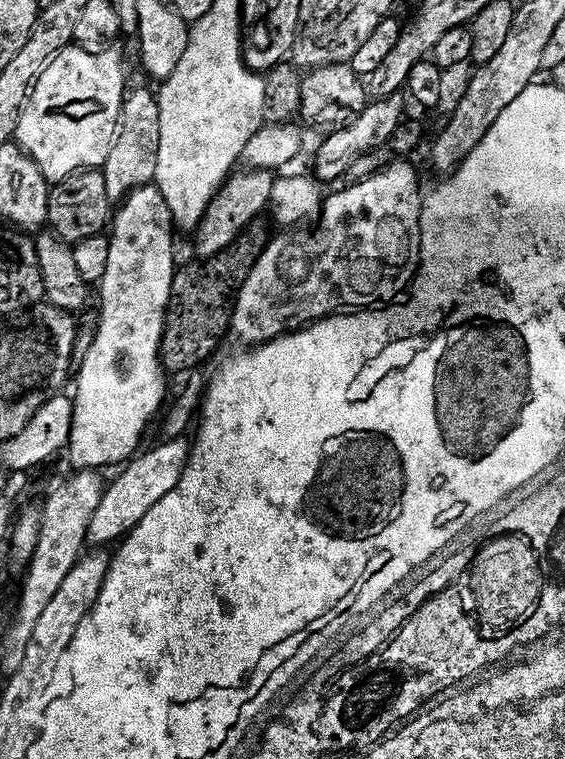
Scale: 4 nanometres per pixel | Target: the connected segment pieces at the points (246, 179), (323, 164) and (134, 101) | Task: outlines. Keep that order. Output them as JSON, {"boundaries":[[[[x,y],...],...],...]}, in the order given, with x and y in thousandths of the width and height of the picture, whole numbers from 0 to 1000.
{"boundaries":[[[[471,224],[430,225],[425,229],[409,231],[370,269],[359,290],[343,308],[349,332],[345,336],[352,341],[389,333],[400,324],[423,315],[423,311],[437,302],[434,299],[464,277],[469,278],[474,274],[478,256],[483,254],[483,245],[488,238],[487,231]]],[[[703,124],[681,132],[658,132],[641,145],[641,150],[627,161],[609,169],[598,169],[579,175],[581,179],[566,190],[559,200],[559,212],[554,213],[550,225],[568,244],[582,245],[596,237],[607,238],[609,231],[621,217],[641,204],[671,200],[688,188],[692,179],[717,157],[713,125]]],[[[241,116],[219,128],[212,142],[212,161],[205,165],[205,182],[181,223],[188,235],[191,262],[218,265],[239,248],[264,246],[280,224],[280,187],[283,186],[283,133],[255,116]]]]}

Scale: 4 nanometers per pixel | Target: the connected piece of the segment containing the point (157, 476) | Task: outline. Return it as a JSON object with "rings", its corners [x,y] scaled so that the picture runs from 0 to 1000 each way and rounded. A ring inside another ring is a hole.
{"rings":[[[297,577],[278,590],[242,599],[225,607],[219,623],[200,638],[193,636],[184,644],[179,660],[165,681],[159,682],[154,698],[154,715],[163,719],[191,719],[196,711],[211,713],[227,705],[265,677],[265,672],[319,634],[326,613],[333,610],[336,585],[326,577]]]}

